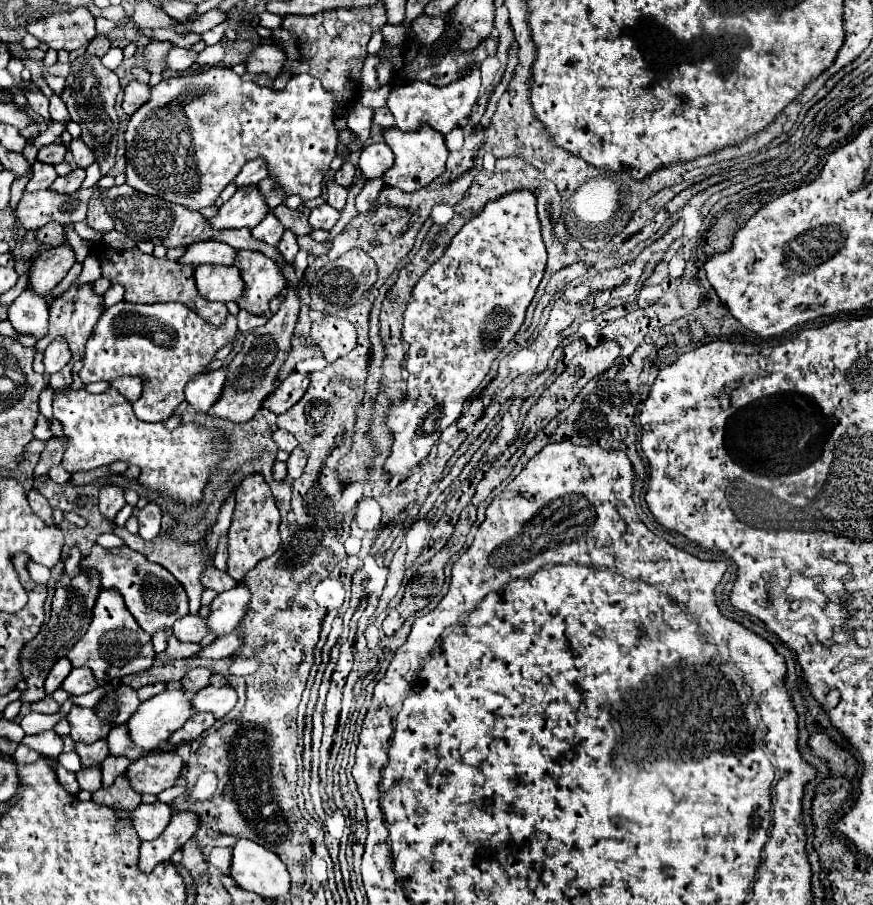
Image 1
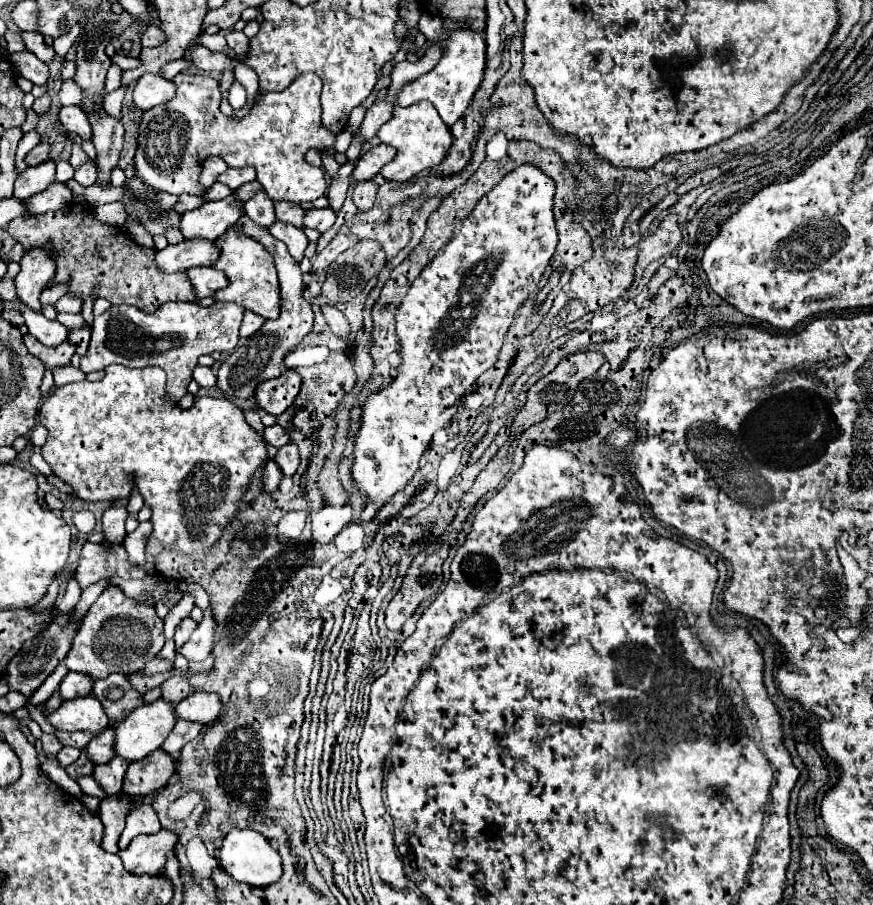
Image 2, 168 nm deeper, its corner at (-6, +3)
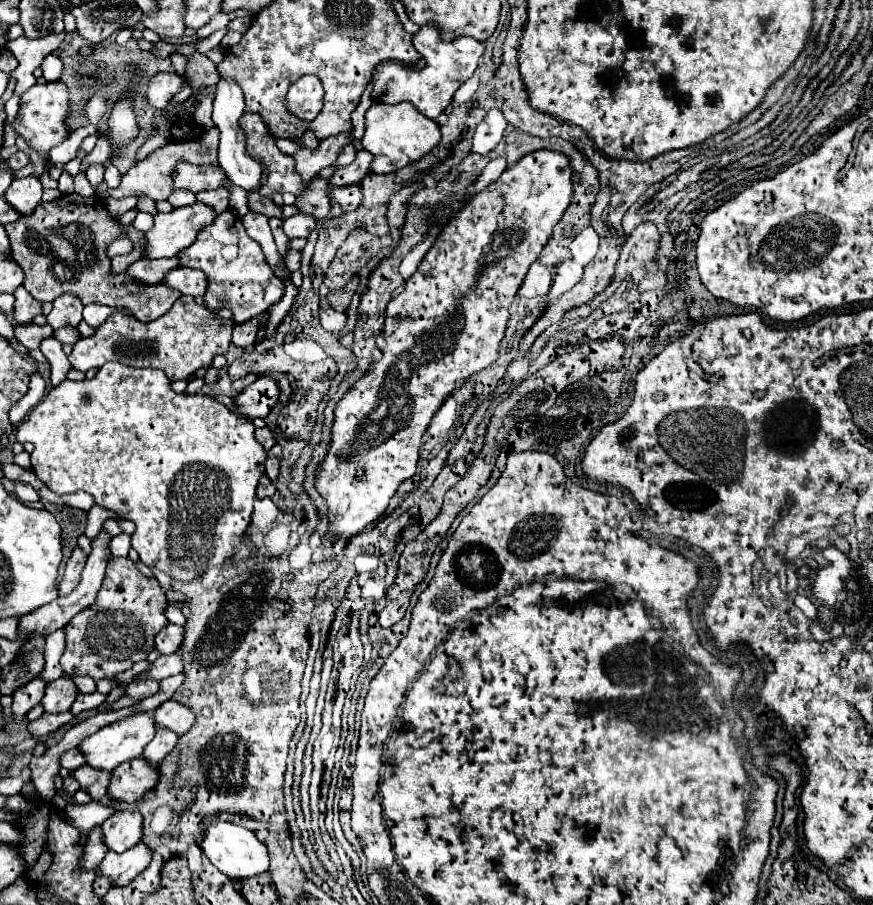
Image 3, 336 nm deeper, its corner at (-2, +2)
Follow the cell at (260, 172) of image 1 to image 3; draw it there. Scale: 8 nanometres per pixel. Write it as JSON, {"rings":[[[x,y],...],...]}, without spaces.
{"rings":[[[179,162],[177,170],[173,172],[175,190],[217,190],[225,180],[225,172],[219,166],[193,166],[187,162]]]}

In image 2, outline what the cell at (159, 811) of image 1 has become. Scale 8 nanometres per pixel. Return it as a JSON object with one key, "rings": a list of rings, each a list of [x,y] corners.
{"rings":[[[143,803],[141,807],[133,809],[133,813],[129,813],[127,825],[119,837],[119,849],[127,849],[131,839],[137,835],[143,835],[143,833],[149,835],[149,833],[157,833],[157,831],[161,831],[157,813],[149,803]]]}

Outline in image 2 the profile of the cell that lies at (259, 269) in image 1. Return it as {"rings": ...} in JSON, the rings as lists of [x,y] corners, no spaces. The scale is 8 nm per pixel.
{"rings":[[[231,225],[221,237],[217,237],[215,245],[219,247],[219,257],[217,261],[211,263],[211,267],[221,269],[227,275],[227,287],[219,289],[213,299],[215,301],[231,301],[241,305],[243,309],[249,309],[265,319],[273,319],[279,313],[279,305],[281,305],[281,295],[279,295],[279,279],[277,279],[277,269],[273,263],[273,257],[269,255],[269,251],[255,241],[253,237],[247,237],[243,233],[239,233],[235,229],[235,225]]]}

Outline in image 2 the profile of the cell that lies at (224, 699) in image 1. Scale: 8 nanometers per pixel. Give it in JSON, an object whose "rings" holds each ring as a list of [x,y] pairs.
{"rings":[[[193,691],[189,697],[179,701],[175,705],[175,715],[185,721],[197,721],[197,723],[211,723],[217,719],[217,713],[221,711],[221,699],[217,693],[205,693],[205,691]]]}

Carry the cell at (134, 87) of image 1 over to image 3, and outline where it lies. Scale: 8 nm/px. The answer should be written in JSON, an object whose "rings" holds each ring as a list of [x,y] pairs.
{"rings":[[[155,74],[149,80],[145,100],[155,110],[165,110],[165,106],[181,90],[181,86],[183,86],[183,78],[179,74]]]}

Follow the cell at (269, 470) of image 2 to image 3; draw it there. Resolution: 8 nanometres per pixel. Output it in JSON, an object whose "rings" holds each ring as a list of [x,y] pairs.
{"rings":[[[265,474],[261,476],[261,480],[259,480],[259,486],[257,486],[257,496],[259,498],[265,498],[265,496],[273,496],[275,494],[275,484],[269,480],[269,478],[265,478]]]}

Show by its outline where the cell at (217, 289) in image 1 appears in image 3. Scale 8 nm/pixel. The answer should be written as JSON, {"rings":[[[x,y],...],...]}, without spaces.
{"rings":[[[177,268],[171,270],[165,280],[167,286],[179,290],[185,296],[203,296],[207,290],[207,282],[205,282],[205,274],[201,274],[201,270],[193,270],[193,268]]]}

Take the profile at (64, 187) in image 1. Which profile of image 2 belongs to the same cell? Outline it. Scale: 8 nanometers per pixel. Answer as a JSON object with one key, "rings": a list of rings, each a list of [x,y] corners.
{"rings":[[[53,183],[49,185],[49,189],[45,189],[45,193],[39,193],[37,197],[29,197],[25,201],[25,209],[31,213],[31,215],[41,215],[41,213],[47,213],[47,211],[55,211],[55,209],[61,209],[65,203],[71,201],[71,191],[63,185],[63,183]]]}

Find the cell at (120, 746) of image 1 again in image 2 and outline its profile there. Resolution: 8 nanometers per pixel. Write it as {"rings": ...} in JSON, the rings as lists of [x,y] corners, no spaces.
{"rings":[[[107,729],[105,733],[93,737],[85,745],[85,753],[93,765],[111,761],[111,757],[113,757],[113,729]]]}

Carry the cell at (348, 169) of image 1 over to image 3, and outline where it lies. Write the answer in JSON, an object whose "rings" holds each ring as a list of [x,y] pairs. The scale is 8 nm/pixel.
{"rings":[[[315,178],[309,182],[309,188],[305,194],[301,194],[295,202],[301,212],[311,214],[317,220],[323,220],[331,210],[331,198],[329,198],[329,180]]]}

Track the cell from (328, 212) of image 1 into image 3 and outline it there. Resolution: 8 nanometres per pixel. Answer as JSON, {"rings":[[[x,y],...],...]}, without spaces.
{"rings":[[[295,214],[283,220],[283,230],[289,238],[307,238],[315,228],[317,220],[309,218],[309,214]]]}

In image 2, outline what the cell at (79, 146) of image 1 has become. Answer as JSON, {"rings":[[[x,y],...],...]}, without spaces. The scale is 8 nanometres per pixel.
{"rings":[[[85,163],[85,165],[81,165],[79,167],[79,171],[75,171],[75,177],[73,177],[77,183],[81,183],[81,185],[93,185],[95,181],[97,181],[97,169],[95,169],[95,165],[91,165],[91,163]]]}

